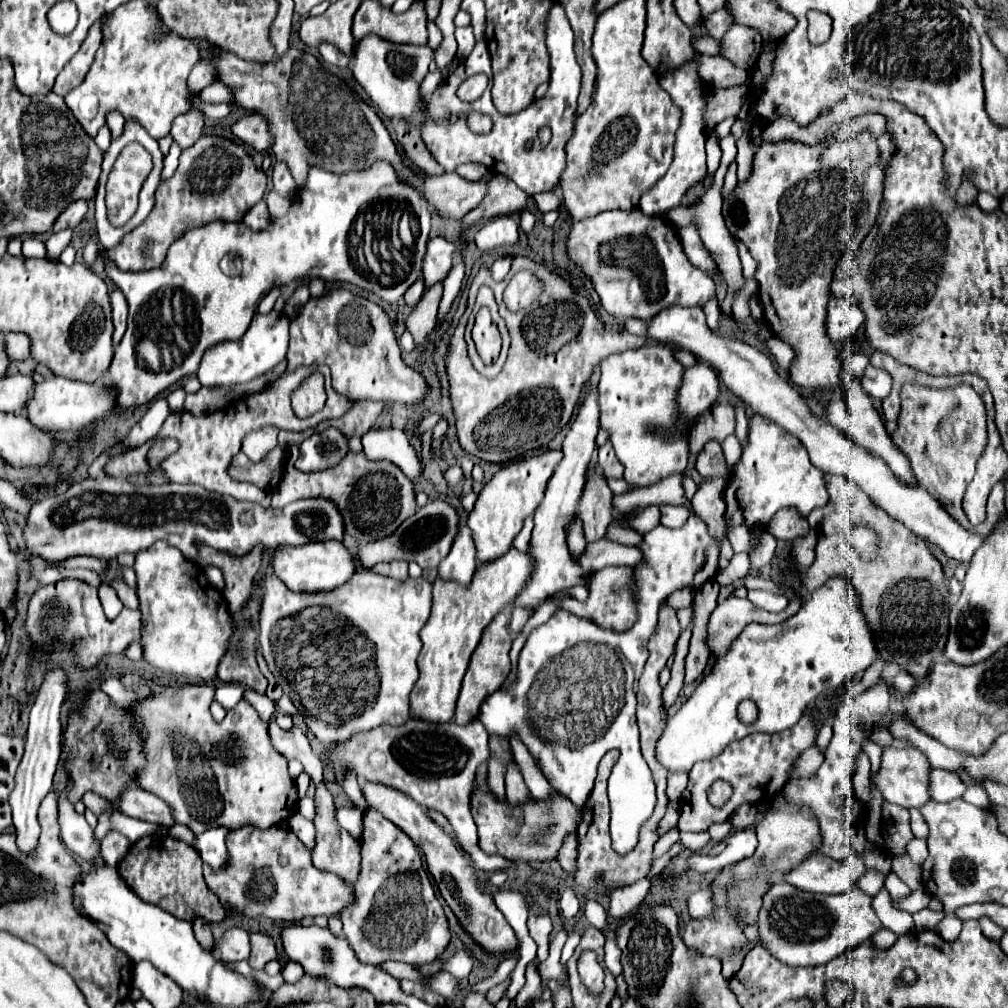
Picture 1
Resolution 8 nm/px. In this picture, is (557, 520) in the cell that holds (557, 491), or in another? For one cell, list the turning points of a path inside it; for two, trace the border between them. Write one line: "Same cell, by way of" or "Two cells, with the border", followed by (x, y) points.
Same cell, by way of (553, 507)

